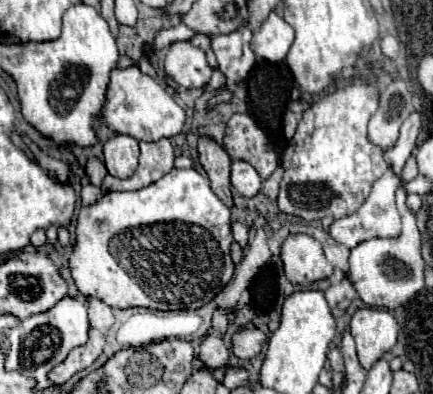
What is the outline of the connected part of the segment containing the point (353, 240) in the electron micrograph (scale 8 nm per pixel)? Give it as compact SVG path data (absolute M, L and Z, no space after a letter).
M386 170L386 174L374 182L374 188L368 196L368 200L350 216L344 216L340 220L334 220L328 228L328 234L342 246L346 248L354 248L358 242L370 238L370 236L384 236L384 238L390 238L390 236L398 236L398 230L400 230L400 214L396 210L396 204L394 204L394 192L396 192L396 186L400 184L400 178L394 178L394 174L390 174L390 170Z

